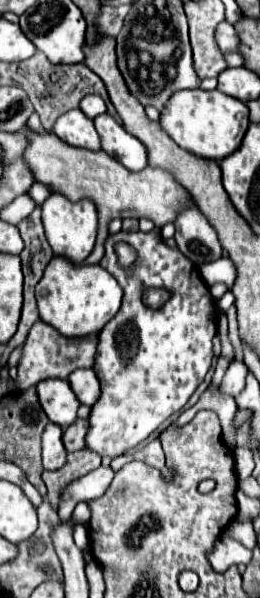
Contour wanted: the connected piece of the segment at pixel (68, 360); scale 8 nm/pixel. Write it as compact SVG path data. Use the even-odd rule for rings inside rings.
M36 322L24 342L22 350L22 362L18 364L18 378L16 386L20 390L26 390L30 386L36 386L42 380L48 378L62 378L66 380L76 368L92 368L94 366L94 354L96 354L98 336L84 336L84 338L64 338L60 336L52 326L46 322Z

